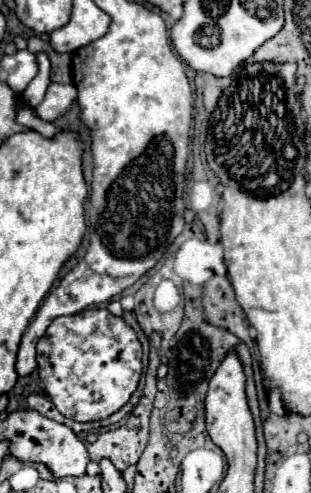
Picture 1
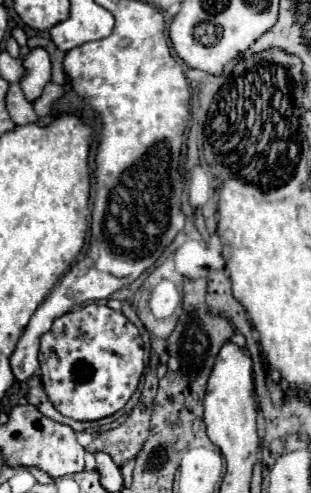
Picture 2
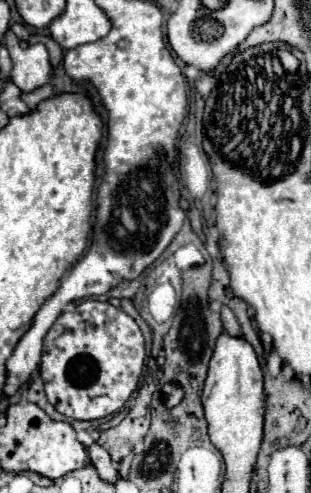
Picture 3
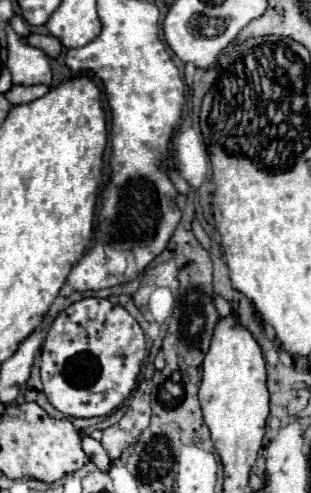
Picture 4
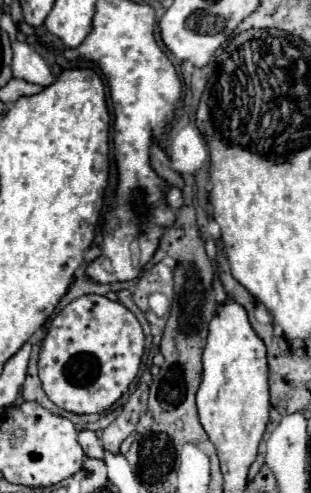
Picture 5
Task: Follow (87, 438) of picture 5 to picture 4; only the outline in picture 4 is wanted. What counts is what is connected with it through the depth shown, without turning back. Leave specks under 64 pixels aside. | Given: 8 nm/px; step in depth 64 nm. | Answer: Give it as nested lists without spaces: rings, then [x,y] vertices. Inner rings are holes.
[[[84,436],[82,438],[82,448],[84,452],[88,454],[88,458],[102,470],[102,472],[108,472],[110,470],[110,458],[108,458],[108,452],[104,452],[102,444],[90,436]]]

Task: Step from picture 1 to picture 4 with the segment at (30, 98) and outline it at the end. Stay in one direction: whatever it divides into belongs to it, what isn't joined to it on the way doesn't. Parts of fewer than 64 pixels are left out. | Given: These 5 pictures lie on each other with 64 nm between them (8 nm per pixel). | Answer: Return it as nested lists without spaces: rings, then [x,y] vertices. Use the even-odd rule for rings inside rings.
[[[6,26],[6,36],[8,36],[8,70],[12,74],[12,84],[50,86],[52,72],[44,50],[22,44],[10,26]]]

